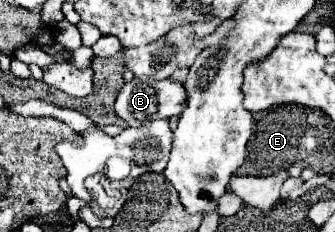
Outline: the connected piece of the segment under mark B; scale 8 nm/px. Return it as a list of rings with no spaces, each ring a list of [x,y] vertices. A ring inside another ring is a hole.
[[[134,78],[130,82],[126,82],[116,98],[114,110],[116,116],[126,120],[130,126],[140,126],[144,122],[152,122],[158,118],[174,118],[180,116],[180,112],[184,110],[184,104],[188,102],[188,94],[186,88],[180,82],[174,82],[172,78],[166,80],[152,80],[152,78]]]

